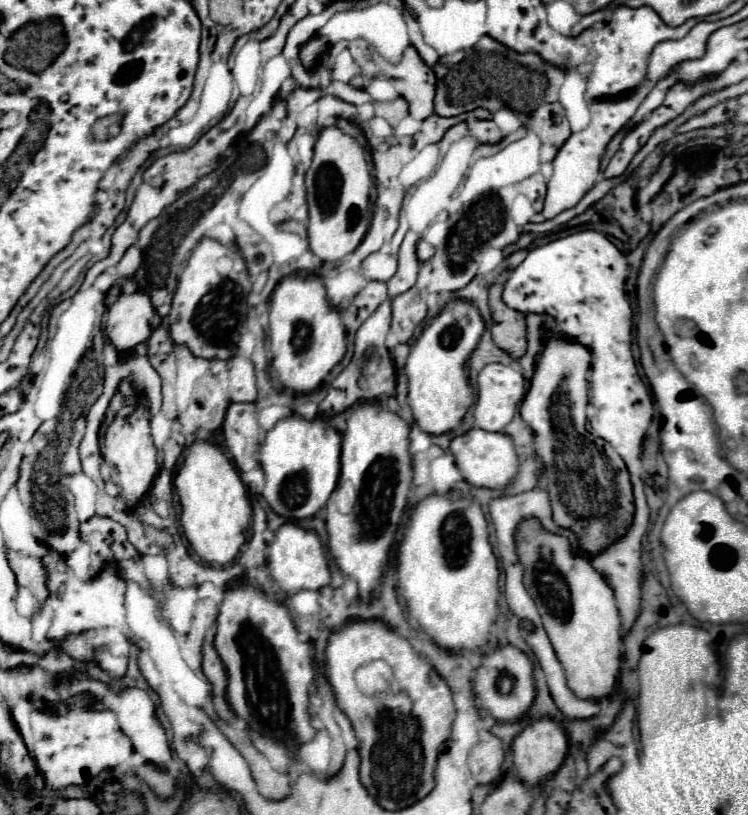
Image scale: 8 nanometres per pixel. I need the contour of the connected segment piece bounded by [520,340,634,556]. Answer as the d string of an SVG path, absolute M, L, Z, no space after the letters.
M548 340L536 362L532 386L520 406L520 416L534 432L536 456L542 460L542 472L548 480L546 490L550 494L554 522L558 528L576 534L582 552L596 556L630 530L634 520L634 494L624 460L610 444L590 436L586 430L588 368L588 348L570 340Z

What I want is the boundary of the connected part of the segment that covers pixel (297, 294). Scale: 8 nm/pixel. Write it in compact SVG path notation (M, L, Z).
M286 276L270 300L270 352L272 368L284 388L306 394L314 392L326 374L346 354L346 330L340 314L328 304L326 288L318 276Z

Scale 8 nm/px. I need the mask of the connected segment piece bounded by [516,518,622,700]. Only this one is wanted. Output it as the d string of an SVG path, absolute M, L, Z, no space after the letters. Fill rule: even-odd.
M532 518L518 526L516 546L524 566L524 586L540 610L546 634L566 670L570 690L582 700L608 696L622 664L620 614L612 588L586 558L572 554L566 536L544 532Z

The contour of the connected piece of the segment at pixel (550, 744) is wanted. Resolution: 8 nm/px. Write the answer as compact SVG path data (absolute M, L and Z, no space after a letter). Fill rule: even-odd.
M540 718L536 722L532 722L530 726L526 726L514 740L512 744L512 754L514 754L514 770L516 776L530 786L540 784L546 776L554 774L558 770L558 764L562 764L562 760L566 758L568 752L568 740L566 734L562 730L562 726L552 720L552 718Z

